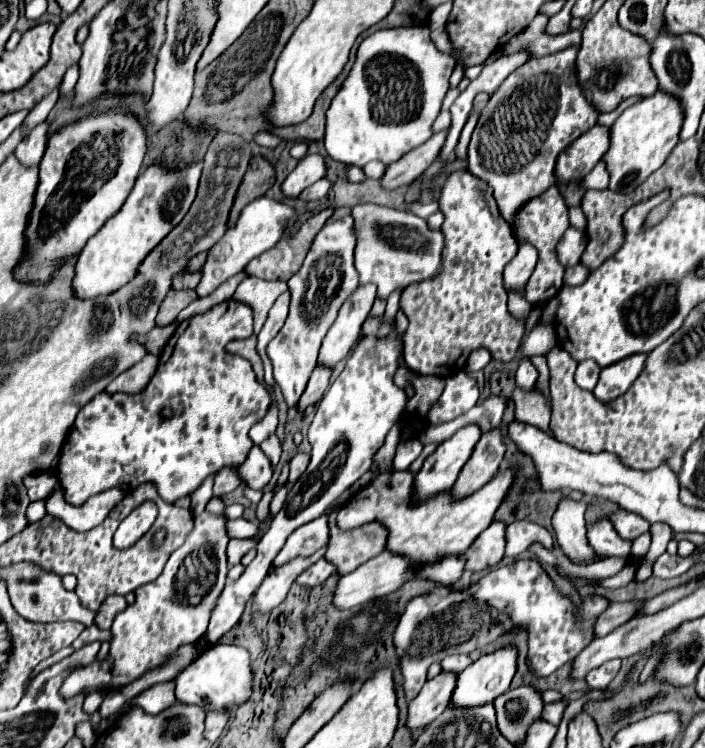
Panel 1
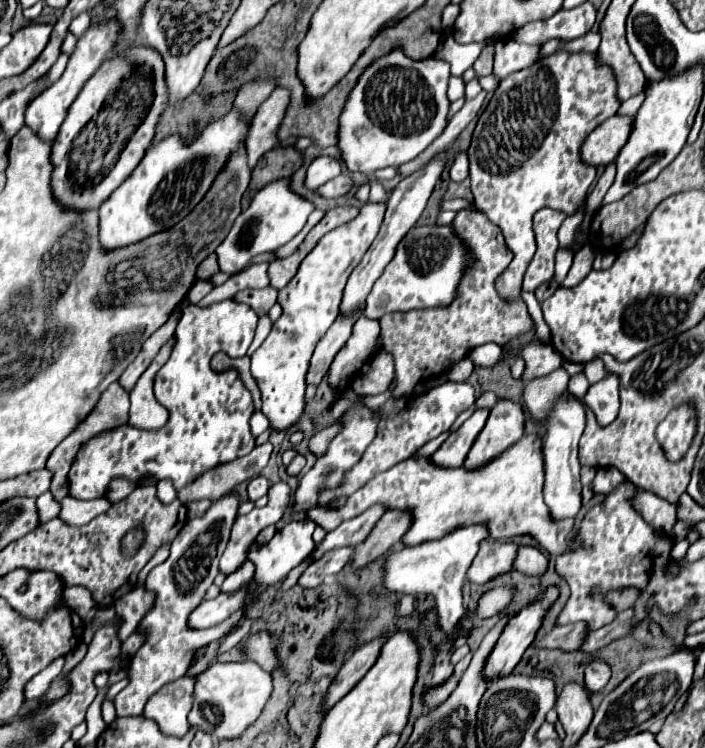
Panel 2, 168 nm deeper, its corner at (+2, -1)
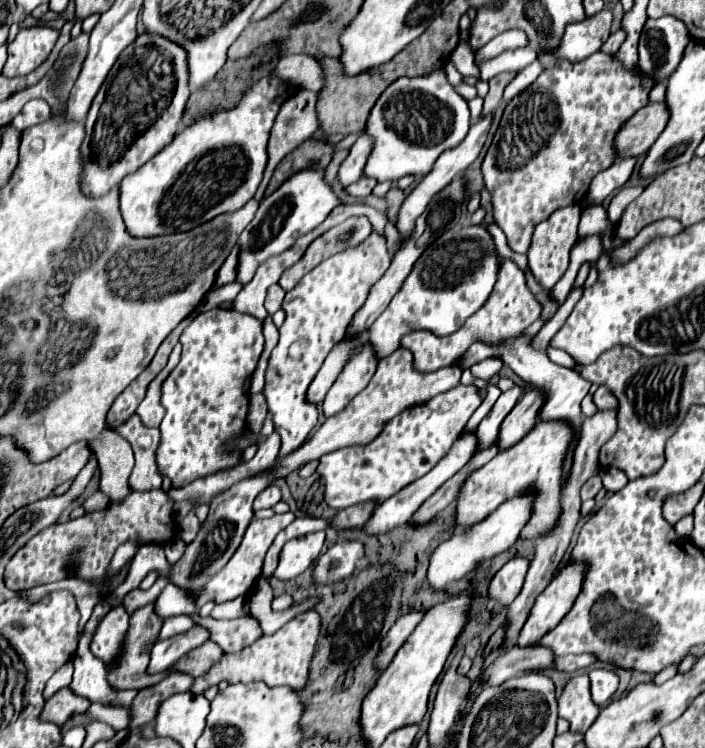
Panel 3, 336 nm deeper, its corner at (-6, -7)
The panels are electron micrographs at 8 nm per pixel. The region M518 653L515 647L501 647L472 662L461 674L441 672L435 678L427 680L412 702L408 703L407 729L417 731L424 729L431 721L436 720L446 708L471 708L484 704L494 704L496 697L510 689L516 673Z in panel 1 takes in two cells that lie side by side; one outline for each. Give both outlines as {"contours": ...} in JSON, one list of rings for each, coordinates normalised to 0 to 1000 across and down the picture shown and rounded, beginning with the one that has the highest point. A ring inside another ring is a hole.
{"contours":[[[[711,865],[670,885],[650,902],[648,913],[637,940],[638,947],[668,947],[687,941],[701,941],[704,932],[723,921],[732,900],[735,873],[730,865]]],[[[628,897],[617,906],[606,909],[594,929],[579,940],[579,977],[601,975],[611,964],[626,957],[637,945],[648,906],[650,901]]]]}

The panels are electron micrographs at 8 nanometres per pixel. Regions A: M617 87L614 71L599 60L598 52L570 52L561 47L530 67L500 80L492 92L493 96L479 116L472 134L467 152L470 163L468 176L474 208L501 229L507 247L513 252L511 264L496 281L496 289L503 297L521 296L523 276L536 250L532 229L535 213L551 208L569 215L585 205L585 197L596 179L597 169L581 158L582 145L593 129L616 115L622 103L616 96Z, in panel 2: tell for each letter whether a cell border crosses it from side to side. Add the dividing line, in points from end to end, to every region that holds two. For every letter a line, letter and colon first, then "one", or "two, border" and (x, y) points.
A: one

